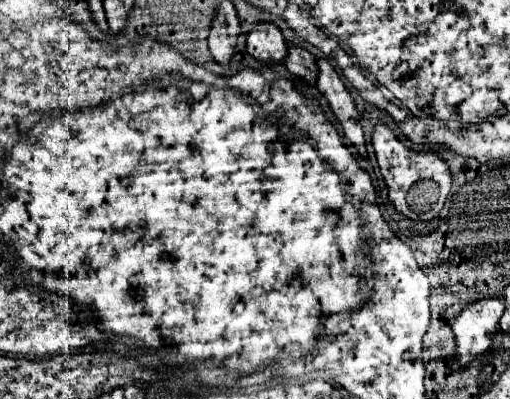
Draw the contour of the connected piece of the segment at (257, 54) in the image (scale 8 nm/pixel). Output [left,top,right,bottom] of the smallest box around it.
[247,23,287,67]

